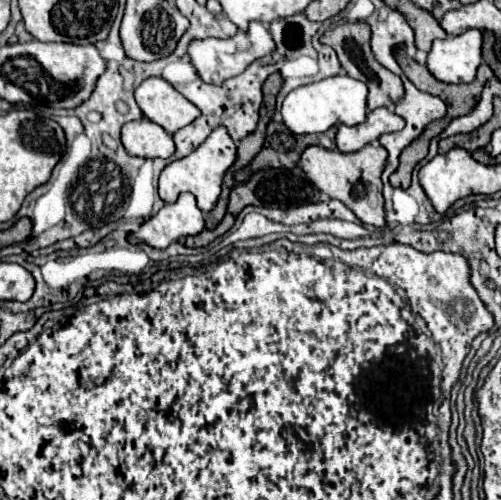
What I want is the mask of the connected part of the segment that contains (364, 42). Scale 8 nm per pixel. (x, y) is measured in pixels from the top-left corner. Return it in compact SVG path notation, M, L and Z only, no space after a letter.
M366 22L340 24L330 34L320 36L320 42L326 46L332 46L336 50L338 60L348 76L362 80L368 86L368 108L370 110L380 108L380 106L392 106L404 96L402 80L396 74L392 74L390 70L386 70L382 64L378 64L378 60L374 58L374 54L370 50L370 26Z

